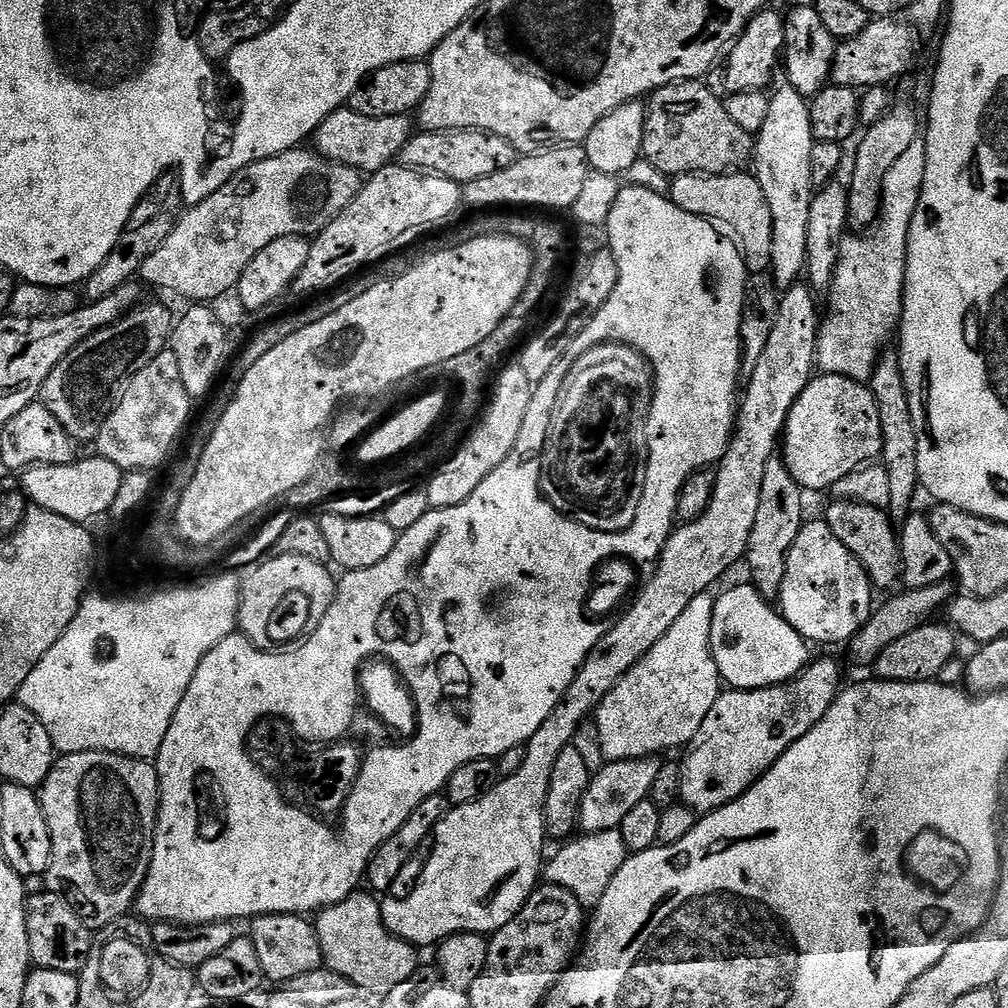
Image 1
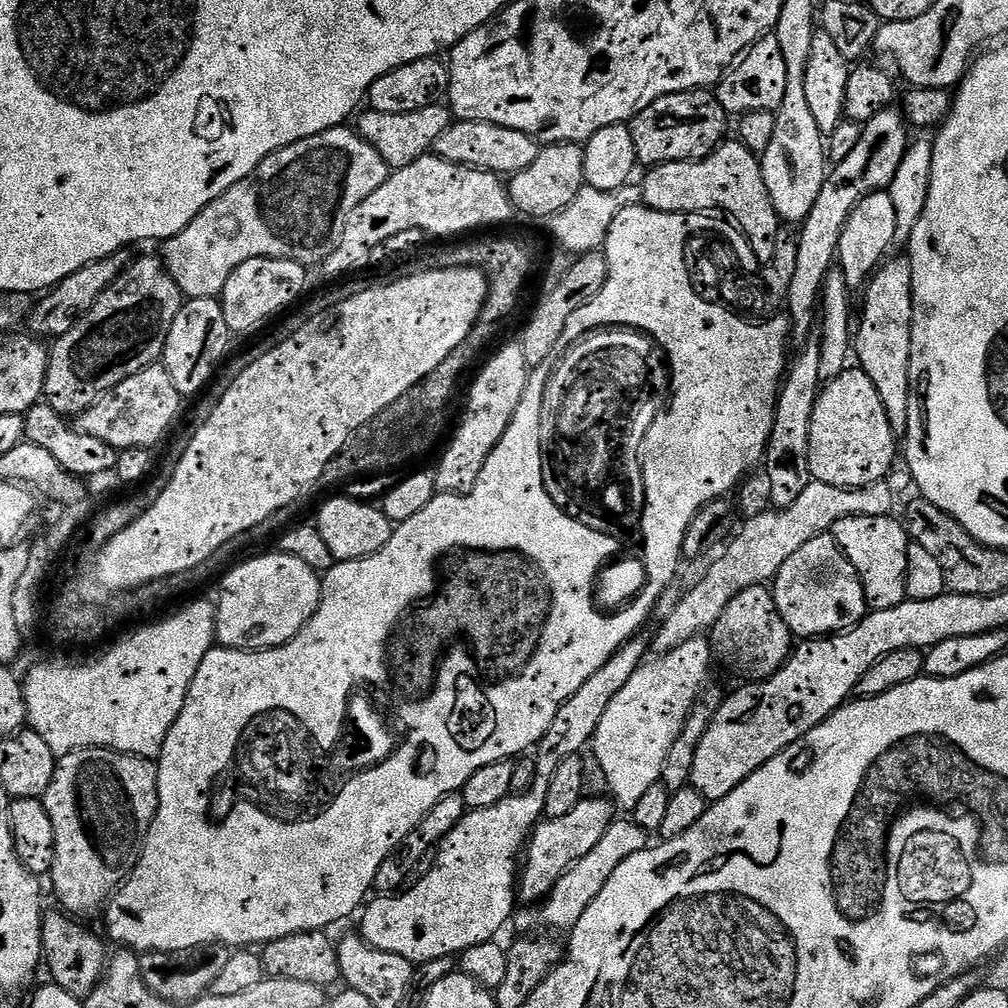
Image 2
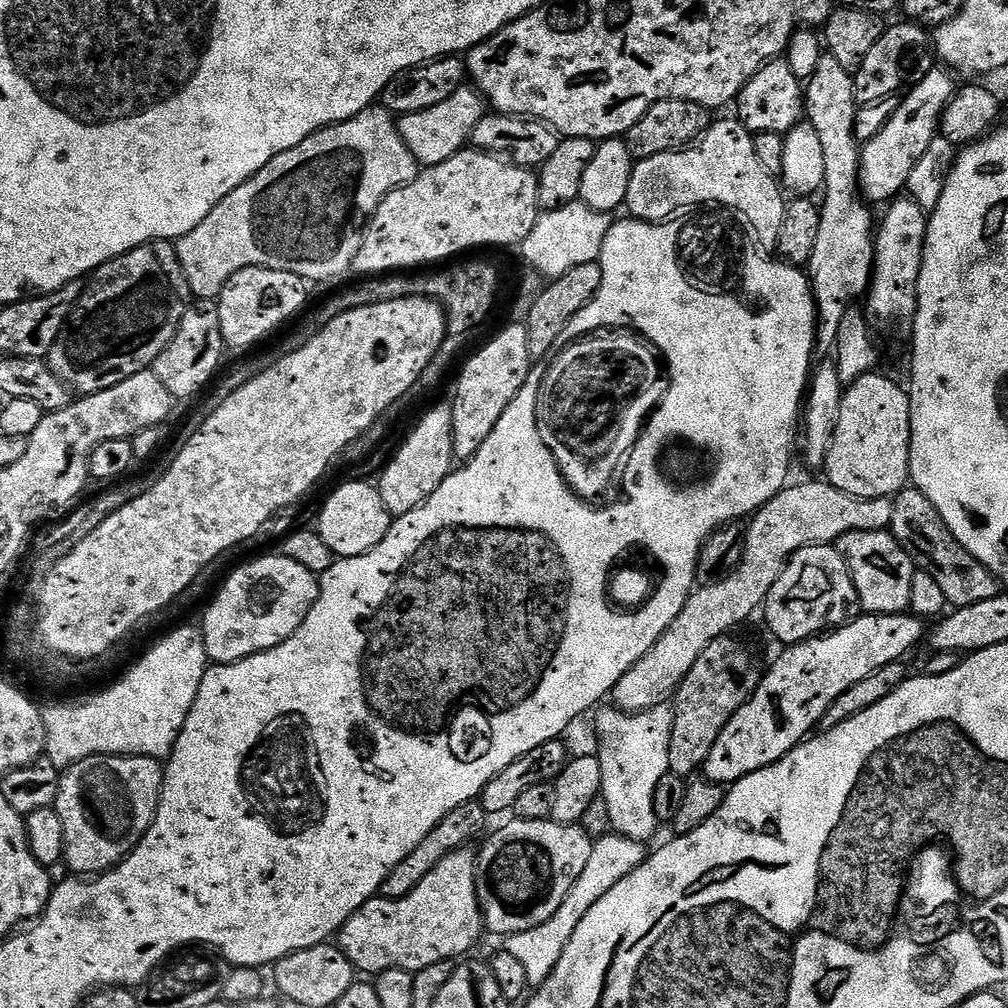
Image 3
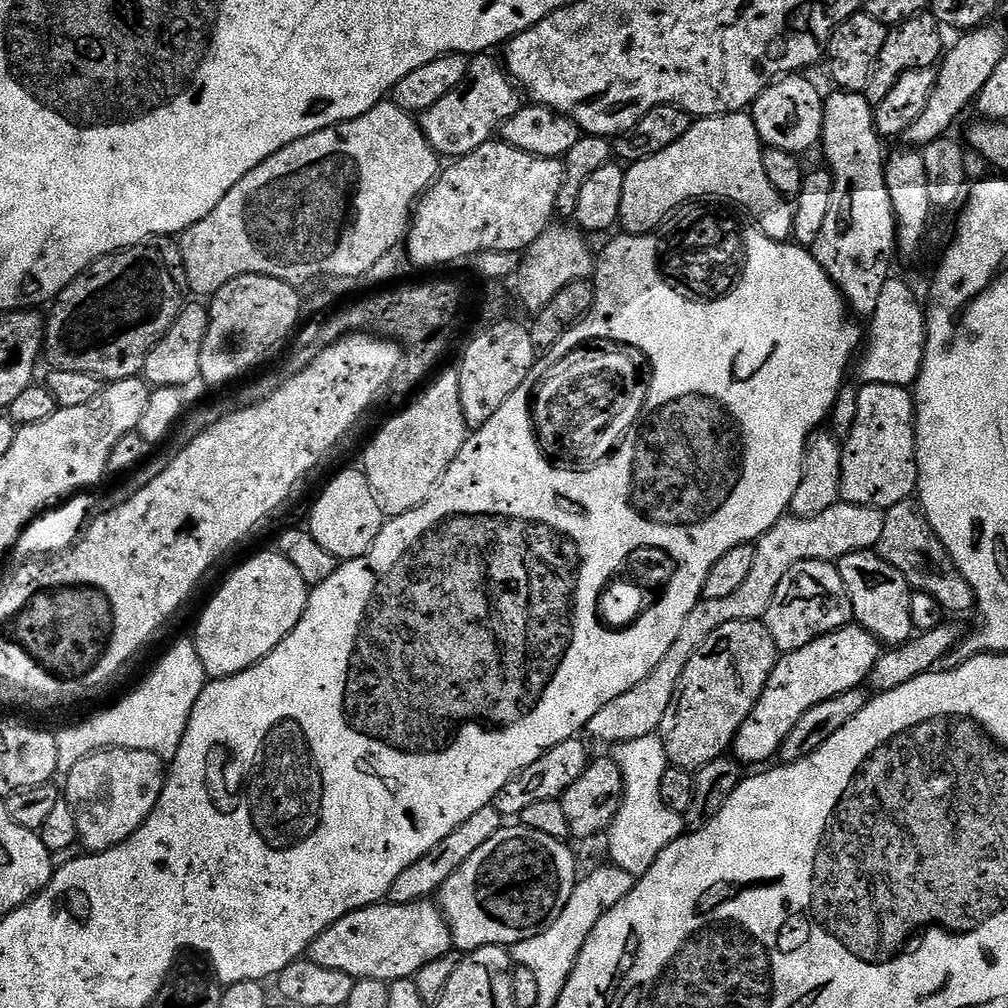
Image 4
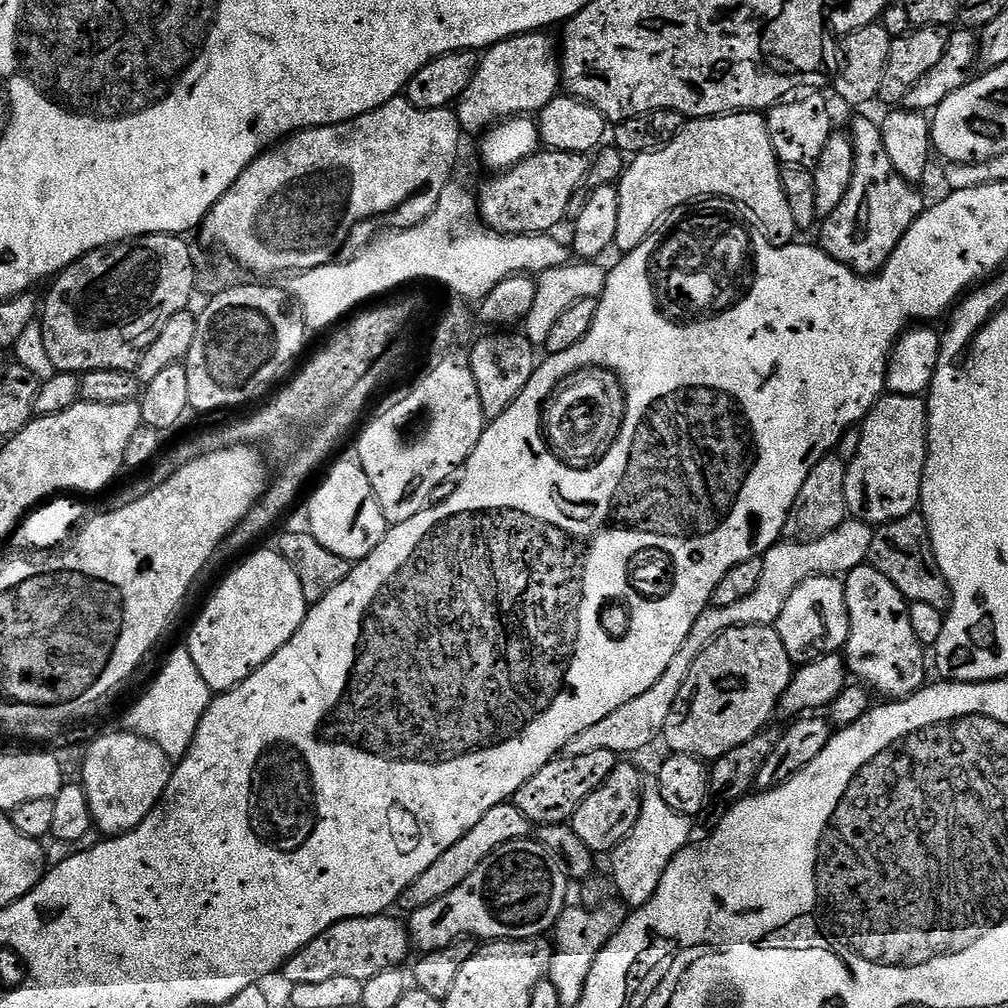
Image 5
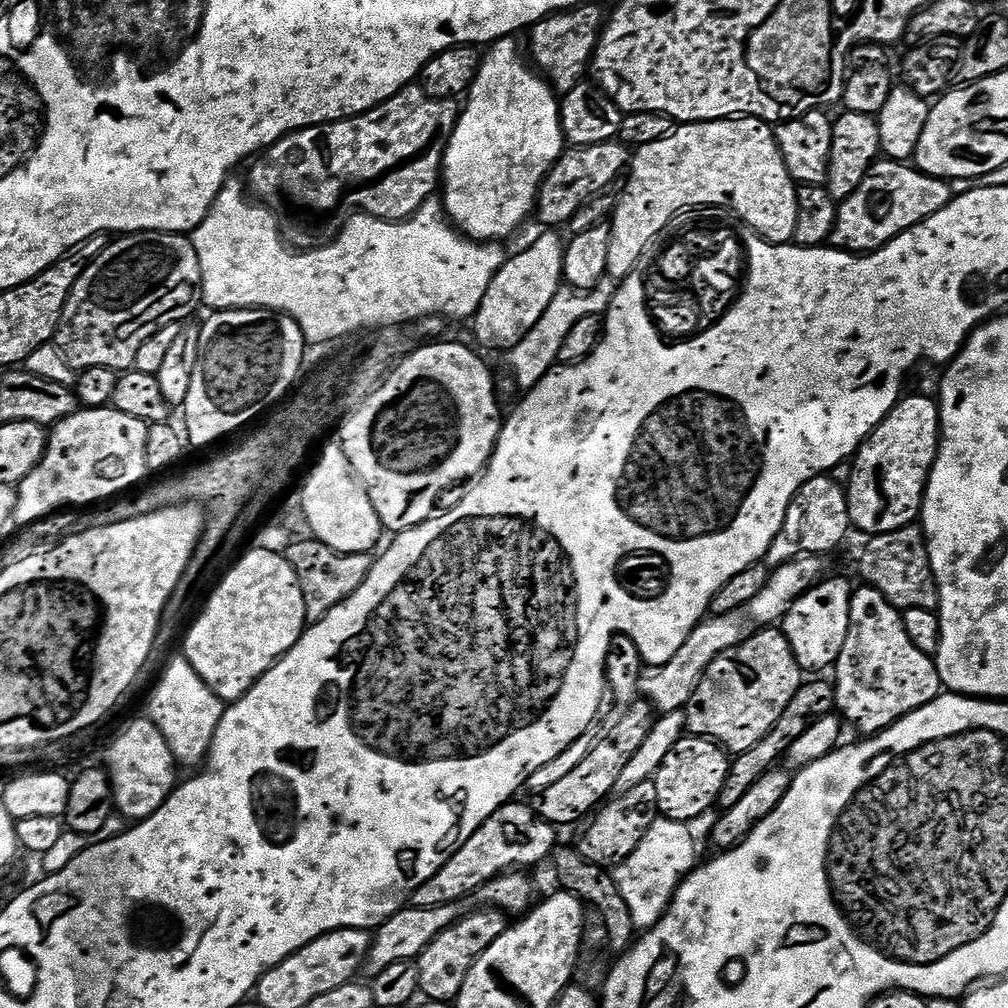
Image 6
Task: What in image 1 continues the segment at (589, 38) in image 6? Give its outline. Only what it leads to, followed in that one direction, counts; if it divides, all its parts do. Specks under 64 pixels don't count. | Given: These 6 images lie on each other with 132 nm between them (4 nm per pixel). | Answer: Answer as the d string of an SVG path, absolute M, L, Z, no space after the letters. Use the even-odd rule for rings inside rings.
M345 106L334 110L334 114L327 116L316 127L314 148L328 160L356 168L362 174L371 174L393 163L406 146L406 142L410 142L412 135L414 135L414 120L411 115L366 118L366 114L358 114Z

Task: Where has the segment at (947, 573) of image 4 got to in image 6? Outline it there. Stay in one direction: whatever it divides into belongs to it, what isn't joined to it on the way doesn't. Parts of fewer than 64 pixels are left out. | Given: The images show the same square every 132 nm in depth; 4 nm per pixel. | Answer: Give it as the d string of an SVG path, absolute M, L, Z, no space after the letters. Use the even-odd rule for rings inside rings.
M908 524L905 528L899 528L893 532L887 532L881 536L871 537L867 541L864 553L860 556L860 576L865 585L876 588L884 595L892 605L901 610L905 608L921 608L936 612L940 607L940 591L936 585L936 579L930 566L928 557L928 543L924 540L923 527L916 524Z

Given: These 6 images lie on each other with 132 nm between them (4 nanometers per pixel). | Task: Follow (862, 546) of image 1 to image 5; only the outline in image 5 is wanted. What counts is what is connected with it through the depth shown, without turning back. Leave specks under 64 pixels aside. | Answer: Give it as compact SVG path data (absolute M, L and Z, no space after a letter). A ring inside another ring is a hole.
M859 564L843 577L846 606L848 607L848 643L842 649L846 668L859 683L867 686L877 697L889 701L903 700L925 687L925 645L918 642L910 626L909 601L872 564Z

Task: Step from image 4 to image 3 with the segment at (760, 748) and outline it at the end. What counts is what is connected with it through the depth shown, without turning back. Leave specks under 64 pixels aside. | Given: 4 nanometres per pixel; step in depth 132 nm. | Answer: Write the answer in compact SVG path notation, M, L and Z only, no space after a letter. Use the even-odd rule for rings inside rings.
M860 614L839 625L835 630L825 631L811 640L803 640L801 644L793 644L783 649L784 653L772 664L772 669L765 671L760 678L760 685L754 694L726 722L726 730L718 734L718 742L714 742L714 750L710 750L710 758L706 758L702 772L716 784L731 786L742 778L778 762L790 750L809 739L810 733L819 725L821 718L830 710L830 706L850 686L862 682L874 670L882 670L882 666L903 661L904 655L926 636L926 624L920 617L911 614L898 616L873 616Z

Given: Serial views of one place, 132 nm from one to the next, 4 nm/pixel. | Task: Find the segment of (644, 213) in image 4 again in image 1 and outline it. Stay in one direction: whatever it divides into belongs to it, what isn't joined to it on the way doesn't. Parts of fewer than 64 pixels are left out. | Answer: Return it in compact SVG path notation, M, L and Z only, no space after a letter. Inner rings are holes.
M733 170L723 174L687 172L673 176L670 198L674 206L726 230L727 235L740 247L749 273L764 274L772 267L770 249L774 247L774 218L770 218L770 202L766 202L762 186L755 175L748 173L747 176L746 173L744 170Z

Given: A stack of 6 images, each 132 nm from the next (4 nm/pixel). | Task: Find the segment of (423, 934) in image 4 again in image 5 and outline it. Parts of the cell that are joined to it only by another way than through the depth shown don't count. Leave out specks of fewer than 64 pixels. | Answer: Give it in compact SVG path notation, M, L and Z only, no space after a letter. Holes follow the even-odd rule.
M392 914L363 916L353 920L343 920L327 928L321 936L314 938L314 942L310 942L302 950L298 950L298 954L294 954L284 963L282 976L288 979L289 985L302 982L322 982L329 978L358 978L366 981L382 970L403 965L405 963L403 960L407 958L408 952L410 953L408 930L401 921L399 924Z

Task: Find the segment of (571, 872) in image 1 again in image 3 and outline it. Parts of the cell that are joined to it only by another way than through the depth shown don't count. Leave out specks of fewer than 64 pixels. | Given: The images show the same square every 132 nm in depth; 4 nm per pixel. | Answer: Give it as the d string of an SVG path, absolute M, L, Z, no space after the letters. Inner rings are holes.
M609 834L599 837L593 843L590 850L590 859L587 860L586 866L582 869L582 874L578 874L578 882L570 886L570 894L566 894L566 902L558 906L554 913L554 918L542 926L534 926L534 930L522 930L522 934L514 934L503 941L503 951L511 954L526 970L526 978L529 985L539 986L550 978L554 966L558 966L558 958L562 958L562 950L566 950L566 942L574 938L574 930L578 930L578 922L586 918L590 906L598 902L611 888L618 886L622 878L634 874L638 866L648 859L650 852L641 841L631 840L625 836Z

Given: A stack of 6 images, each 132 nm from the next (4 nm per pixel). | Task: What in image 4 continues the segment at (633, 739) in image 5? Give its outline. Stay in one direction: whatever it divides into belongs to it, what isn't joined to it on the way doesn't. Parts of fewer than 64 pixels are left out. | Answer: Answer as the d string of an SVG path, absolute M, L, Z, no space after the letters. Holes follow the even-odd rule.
M841 502L830 506L830 510L822 510L814 518L802 518L789 515L779 520L770 531L755 541L756 553L754 566L746 582L741 588L727 598L717 600L701 599L699 604L690 610L690 618L682 626L678 638L674 638L674 646L666 650L666 658L654 666L654 670L638 686L626 690L622 698L614 698L614 702L606 702L594 718L590 718L586 729L587 735L601 740L607 746L615 746L622 742L630 742L634 738L646 738L659 733L662 717L666 714L670 702L674 698L674 690L678 686L678 678L682 678L682 670L686 670L686 662L718 630L718 626L726 626L726 622L742 622L743 620L763 620L774 594L778 590L778 582L786 578L786 570L803 560L827 560L839 562L843 556L851 552L867 552L875 549L882 538L884 512L878 508Z

